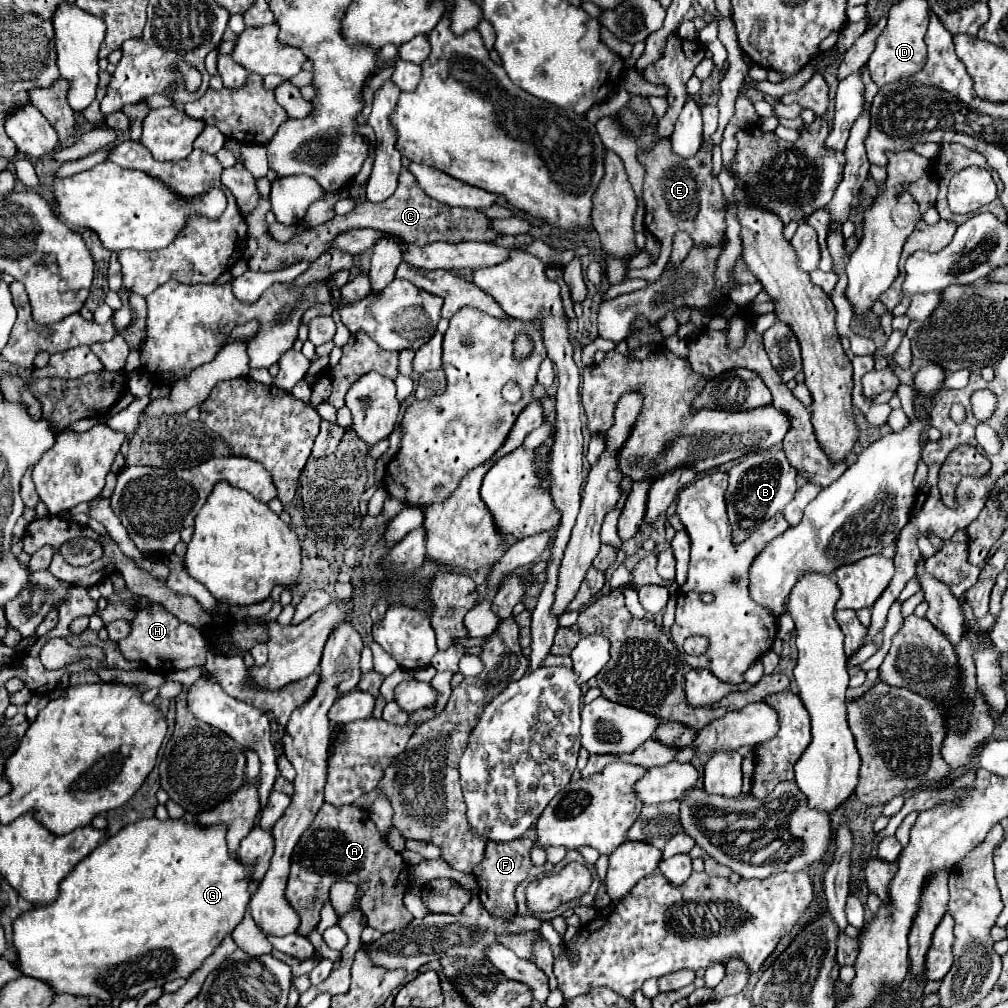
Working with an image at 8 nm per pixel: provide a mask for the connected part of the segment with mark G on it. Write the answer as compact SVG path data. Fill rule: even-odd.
M157 817L141 819L137 823L125 825L117 835L99 843L97 849L87 855L87 859L77 863L77 867L59 883L59 895L53 903L33 907L31 911L23 913L13 921L13 947L17 951L17 959L15 959L17 969L21 971L21 975L45 981L49 987L53 987L53 993L91 997L107 1003L121 1003L125 999L135 999L151 987L163 987L167 981L173 981L177 977L189 977L193 971L201 967L201 963L213 953L213 949L223 941L223 937L229 935L235 929L235 925L243 919L245 907L251 901L249 875L251 875L249 867L243 867L243 863L239 863L237 857L231 857L227 851L225 825L201 827L195 823L185 823L183 819L159 821Z

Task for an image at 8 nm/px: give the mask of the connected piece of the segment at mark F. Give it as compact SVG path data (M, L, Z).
M527 837L515 839L513 843L487 843L485 849L485 859L477 867L477 883L479 883L479 899L483 907L495 915L495 917L510 919L515 915L515 899L513 899L513 887L517 887L521 881L527 877L537 877L537 875L547 875L553 871L553 865L547 863L543 867L537 867L531 863L529 853L533 849L533 841Z

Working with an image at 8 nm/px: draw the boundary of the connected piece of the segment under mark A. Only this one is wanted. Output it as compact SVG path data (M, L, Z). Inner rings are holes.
M323 803L323 807L319 809L315 821L311 823L311 827L303 833L303 837L299 839L293 857L291 857L291 873L289 873L289 883L285 889L285 897L287 901L293 905L293 909L299 913L301 917L301 927L299 927L299 935L309 937L311 929L319 923L319 911L321 905L325 903L325 899L329 897L329 889L333 883L337 883L339 879L343 881L351 881L351 883L359 883L363 879L369 881L369 889L377 889L373 895L367 893L363 895L369 897L363 903L363 913L367 917L367 925L373 927L382 933L397 931L405 925L409 925L413 921L413 915L407 913L405 905L403 905L403 889L407 889L409 883L409 873L403 873L407 869L407 863L403 861L403 857L399 853L395 853L387 841L381 837L381 833L377 831L375 823L369 819L369 813L363 809L357 809L353 805L345 805L345 807L333 807L329 803Z

